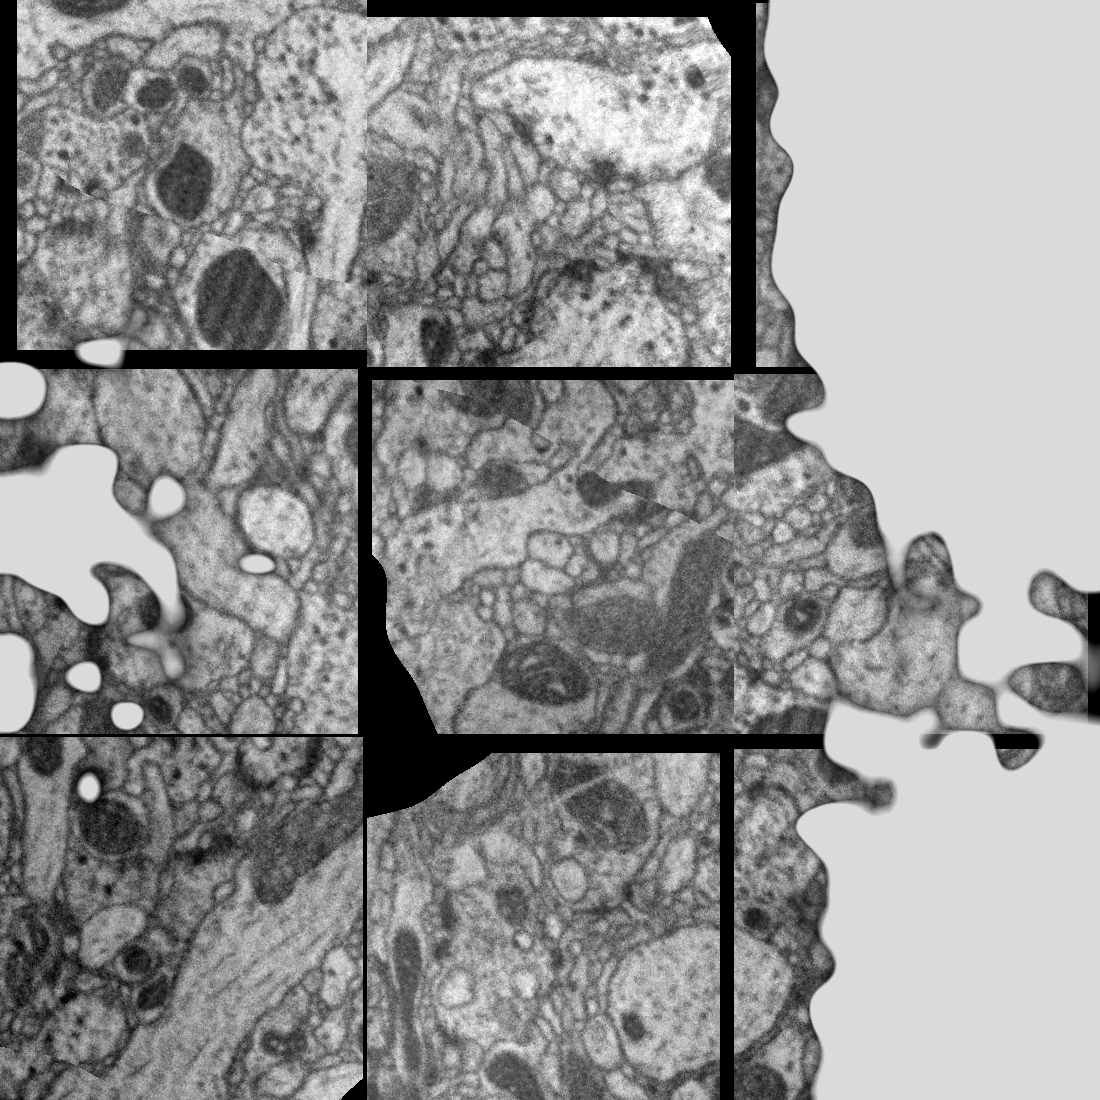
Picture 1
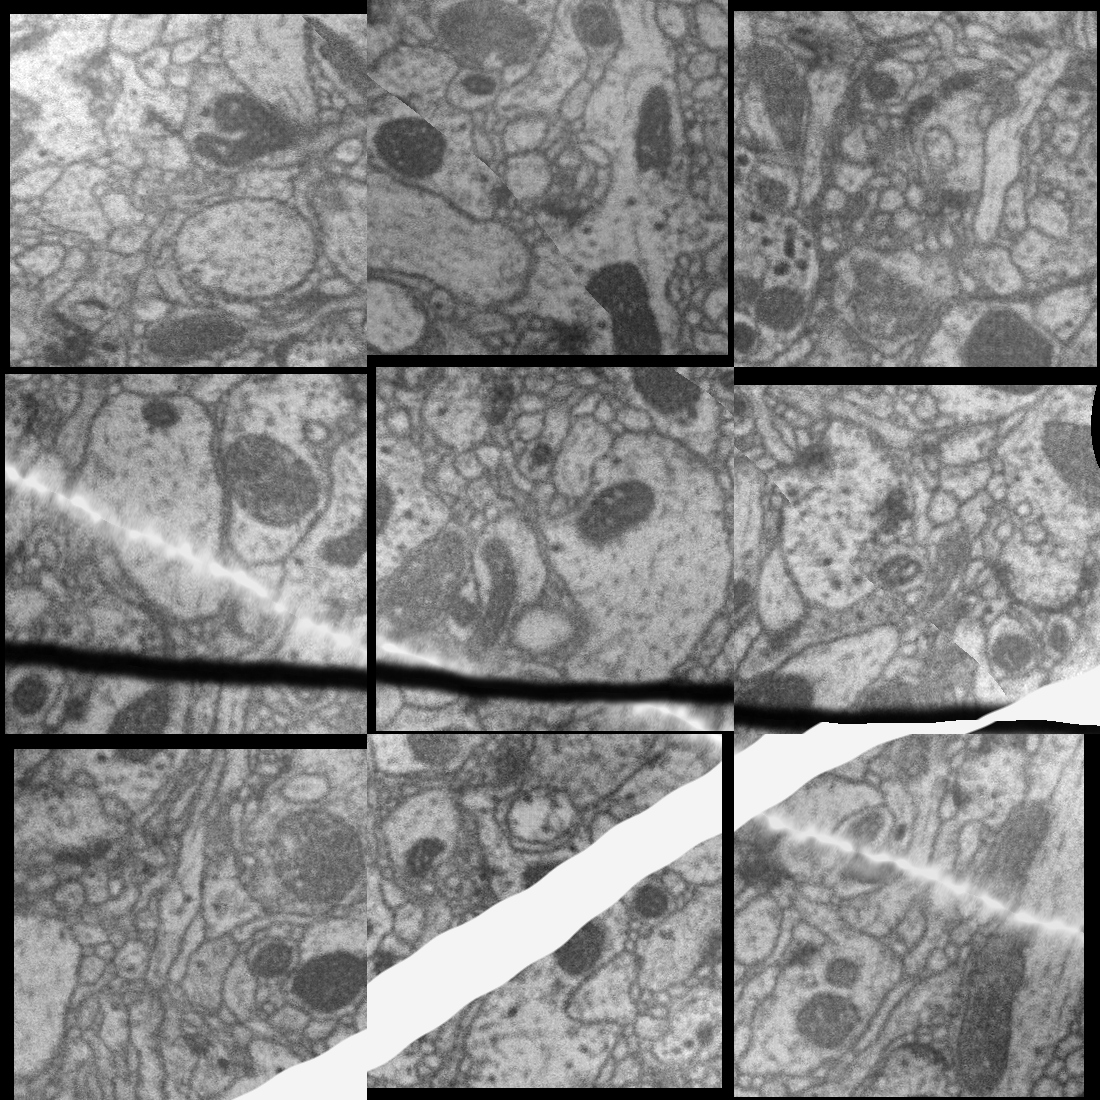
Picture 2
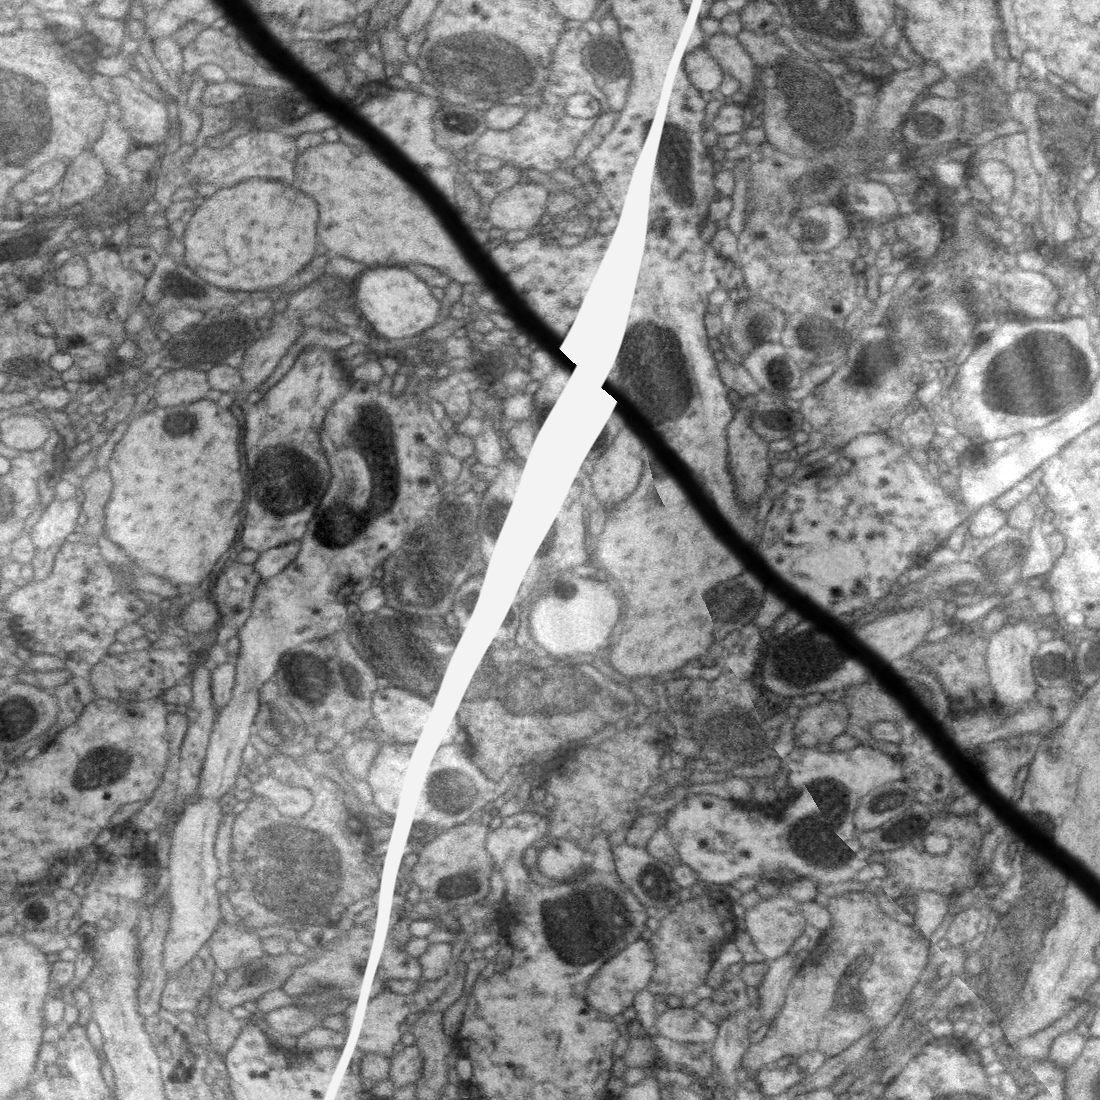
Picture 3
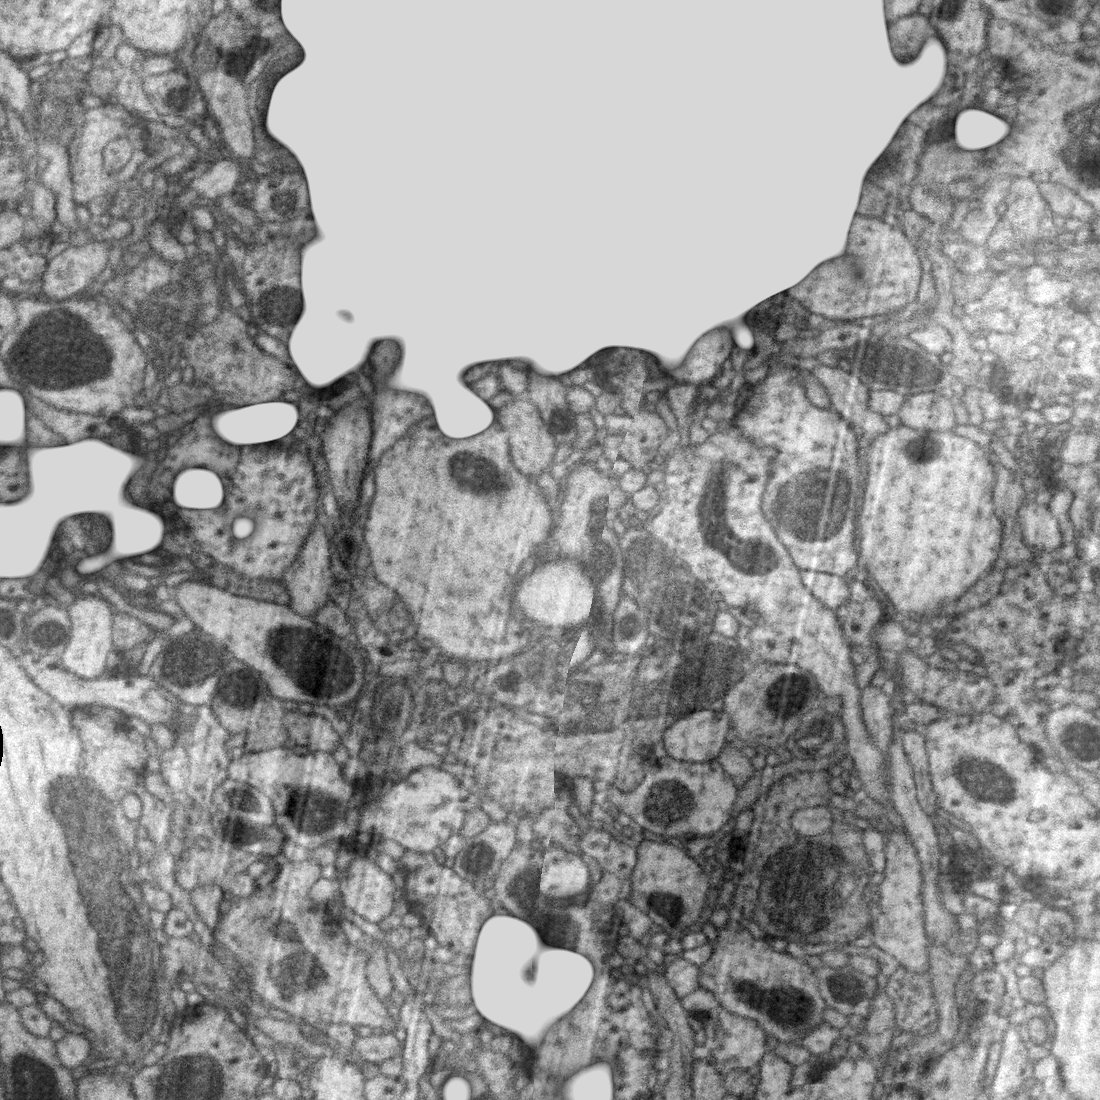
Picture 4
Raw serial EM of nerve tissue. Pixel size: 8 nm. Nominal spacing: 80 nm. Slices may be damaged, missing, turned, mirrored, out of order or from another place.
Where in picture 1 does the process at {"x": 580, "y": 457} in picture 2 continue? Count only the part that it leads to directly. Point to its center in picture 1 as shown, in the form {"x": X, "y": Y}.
{"x": 858, "y": 616}

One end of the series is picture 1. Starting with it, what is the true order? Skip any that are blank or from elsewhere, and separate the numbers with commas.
1, 3, 4, 2

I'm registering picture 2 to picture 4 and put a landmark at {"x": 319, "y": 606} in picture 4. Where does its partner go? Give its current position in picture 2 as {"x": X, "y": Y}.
{"x": 769, "y": 651}

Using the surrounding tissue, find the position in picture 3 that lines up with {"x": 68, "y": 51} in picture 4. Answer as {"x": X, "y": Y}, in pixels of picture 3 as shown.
{"x": 1052, "y": 76}

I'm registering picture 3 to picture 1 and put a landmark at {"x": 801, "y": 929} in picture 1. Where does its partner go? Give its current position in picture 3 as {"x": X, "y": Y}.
{"x": 158, "y": 603}

